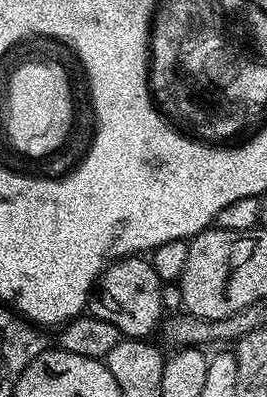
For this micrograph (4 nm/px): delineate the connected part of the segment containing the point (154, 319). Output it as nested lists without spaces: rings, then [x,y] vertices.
[[[128,256],[112,262],[103,275],[95,283],[91,298],[87,302],[90,317],[105,320],[113,324],[123,338],[152,337],[155,329],[160,329],[165,318],[162,302],[164,283],[160,282],[157,272],[151,267],[150,261],[143,256]]]

